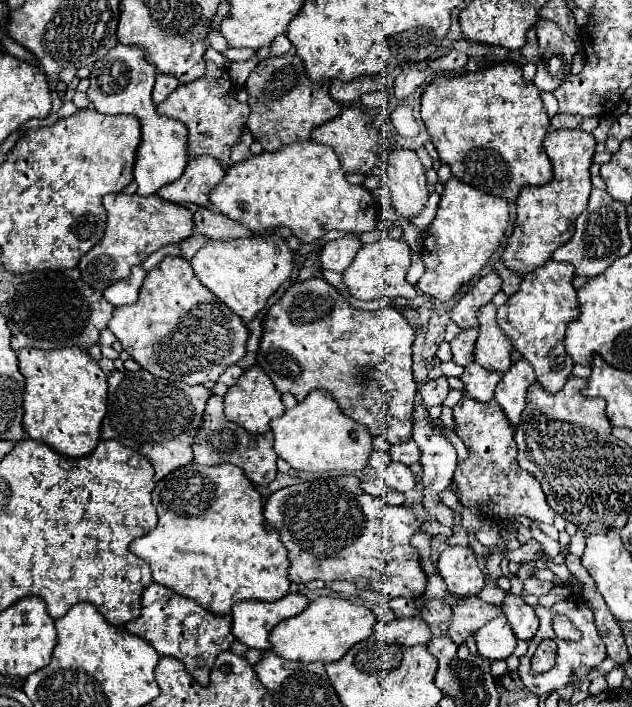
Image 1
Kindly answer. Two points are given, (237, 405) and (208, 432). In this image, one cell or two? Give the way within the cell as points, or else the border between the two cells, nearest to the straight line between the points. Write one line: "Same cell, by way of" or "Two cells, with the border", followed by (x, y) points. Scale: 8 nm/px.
Two cells, with the border (224, 396), (225, 419), (237, 423), (239, 427), (243, 427), (251, 435), (262, 435), (270, 430)

